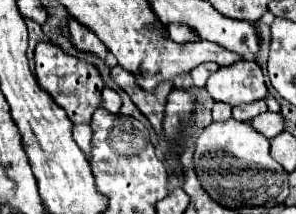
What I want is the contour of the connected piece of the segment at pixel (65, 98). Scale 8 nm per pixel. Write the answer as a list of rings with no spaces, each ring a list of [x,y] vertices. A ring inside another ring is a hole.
[[[40,42],[36,46],[34,60],[36,60],[36,76],[38,76],[40,88],[44,88],[52,96],[52,100],[60,104],[60,108],[64,108],[72,124],[88,124],[96,108],[106,108],[112,114],[120,112],[120,106],[122,106],[120,96],[102,82],[98,70],[92,64],[86,64],[74,56],[64,54],[58,46],[50,42]]]

